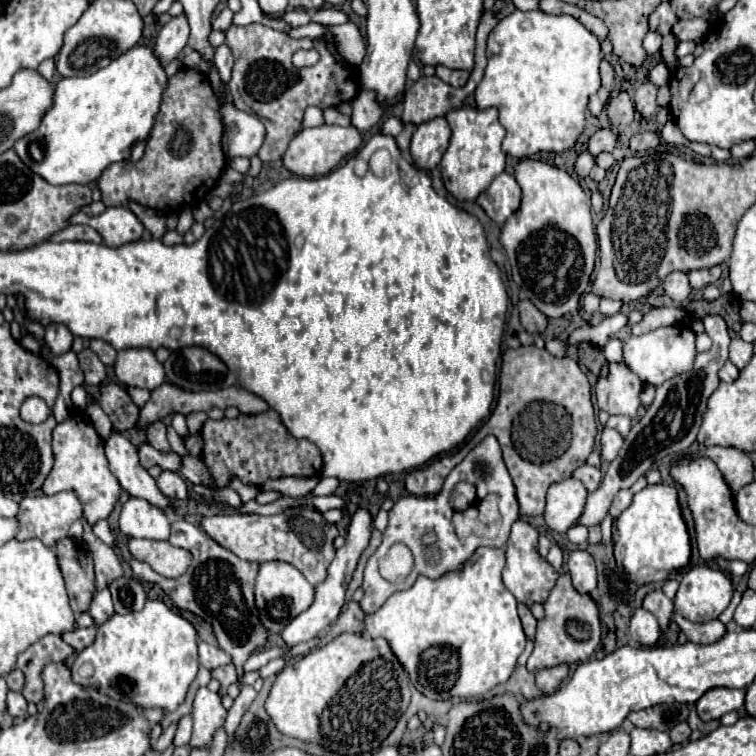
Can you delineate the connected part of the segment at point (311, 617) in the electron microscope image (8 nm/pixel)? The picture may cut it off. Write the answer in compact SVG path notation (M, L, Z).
M359 509L353 519L351 519L351 525L349 525L349 533L347 533L347 541L341 549L337 549L337 555L333 559L333 563L329 565L327 569L327 579L321 581L317 587L315 587L315 601L313 605L299 613L285 629L283 629L283 641L287 645L297 645L297 643L303 643L303 641L311 641L315 637L319 637L321 633L325 633L331 623L339 617L341 613L341 607L345 603L345 593L347 593L347 585L355 573L355 567L357 567L357 561L361 557L361 553L365 551L367 543L369 543L369 535L371 535L371 515L367 509Z

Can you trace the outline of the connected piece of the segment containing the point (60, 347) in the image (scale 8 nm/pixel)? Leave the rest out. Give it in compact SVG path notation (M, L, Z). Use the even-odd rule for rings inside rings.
M51 323L45 327L45 343L53 355L61 355L71 349L73 333L63 323Z

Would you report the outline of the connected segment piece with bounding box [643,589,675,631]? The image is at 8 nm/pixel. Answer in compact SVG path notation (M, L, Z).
M655 589L655 591L651 591L651 593L645 595L643 609L651 611L657 617L661 629L665 631L667 625L669 625L669 619L671 619L671 613L673 613L675 605L673 605L673 601L661 589Z

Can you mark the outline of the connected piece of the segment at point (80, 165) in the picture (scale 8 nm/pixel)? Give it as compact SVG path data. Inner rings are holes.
M135 45L129 51L121 53L117 59L113 59L113 63L95 71L89 77L63 77L55 85L53 105L51 109L45 111L39 127L21 137L13 149L31 171L41 175L51 185L65 185L65 183L87 185L91 181L97 181L105 171L105 167L119 161L127 161L133 145L149 137L149 131L161 107L165 87L167 87L165 67L161 59L157 59L153 47Z

